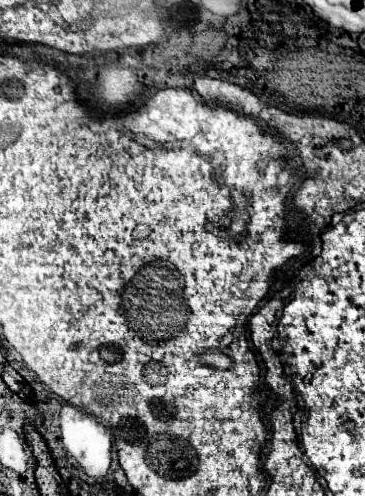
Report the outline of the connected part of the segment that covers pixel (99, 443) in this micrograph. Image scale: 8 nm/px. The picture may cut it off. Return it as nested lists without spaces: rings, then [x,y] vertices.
[[[72,404],[62,406],[60,428],[64,448],[84,472],[88,476],[106,476],[112,456],[110,432],[94,416]]]

